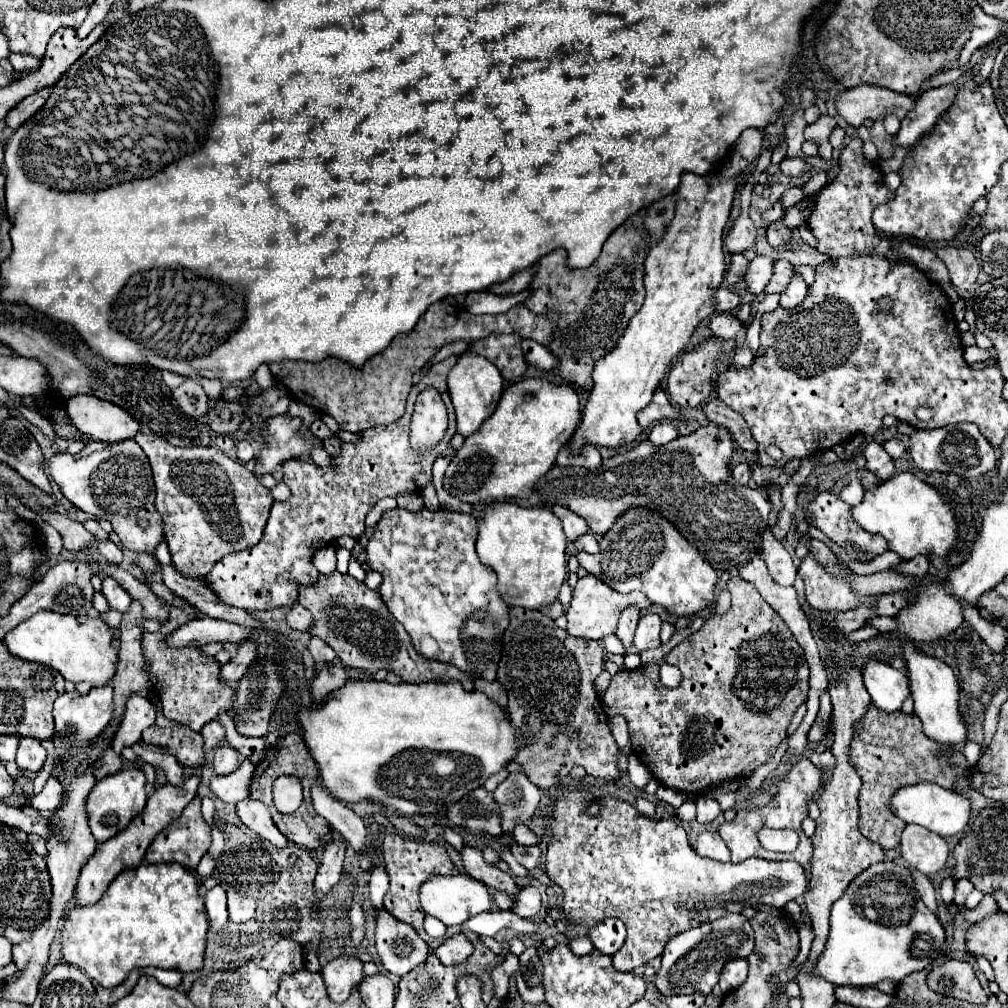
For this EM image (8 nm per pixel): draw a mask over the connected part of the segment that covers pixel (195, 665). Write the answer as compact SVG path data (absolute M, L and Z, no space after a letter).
M170 604L170 614L162 622L158 632L146 632L142 638L142 654L144 654L144 672L148 674L148 680L156 694L160 696L164 716L168 720L180 722L184 726L190 726L192 730L200 730L206 722L214 720L220 712L226 712L232 708L232 696L234 688L230 688L226 682L220 680L220 664L214 656L202 654L200 646L182 646L172 648L166 642L166 636L170 636L180 626L188 624L194 616L186 610Z

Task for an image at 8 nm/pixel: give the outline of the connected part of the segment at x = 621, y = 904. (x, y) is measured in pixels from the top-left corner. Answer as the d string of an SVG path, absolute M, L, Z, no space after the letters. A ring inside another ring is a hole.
M566 792L554 806L552 832L554 838L548 844L546 872L556 882L566 898L562 910L570 922L580 926L594 926L602 918L620 918L628 928L624 950L620 950L612 962L618 972L632 972L652 958L658 958L668 938L690 930L702 922L716 920L728 912L740 912L742 900L748 906L768 904L772 908L784 908L786 902L800 898L808 888L808 878L798 862L768 862L762 858L750 858L740 864L720 864L710 858L700 858L688 844L684 828L676 820L650 820L642 816L634 806L624 800L602 796L602 810L596 816L588 816L584 810L584 792ZM734 906L740 906L734 910Z

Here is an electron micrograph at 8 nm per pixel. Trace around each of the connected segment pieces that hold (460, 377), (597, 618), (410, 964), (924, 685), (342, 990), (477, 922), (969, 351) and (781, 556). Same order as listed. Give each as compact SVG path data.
M462 354L460 356L456 366L448 374L448 392L454 402L458 432L464 438L468 438L476 430L480 430L480 426L492 416L492 412L496 410L498 400L502 396L502 388L504 388L502 376L496 370L496 366L492 366L492 362L488 362L486 358L480 358L476 354Z
M586 574L586 576L578 578L570 608L566 610L566 618L568 618L568 628L566 630L568 630L570 636L576 636L576 638L602 640L602 638L606 638L606 636L616 632L618 616L630 604L638 604L640 608L648 608L650 606L648 598L644 598L644 594L640 594L640 592L620 594L620 592L612 590L608 584L604 584L600 578L596 578L594 574Z
M378 912L376 920L376 948L382 966L396 976L404 976L428 958L428 944L416 930L388 914Z
M904 646L906 666L910 670L910 690L914 700L914 712L922 720L924 734L940 746L956 746L968 740L968 726L960 710L960 684L956 674L944 662L918 652L914 646Z
M338 956L330 962L326 962L320 970L326 990L328 990L328 998L334 1002L344 1002L350 994L350 990L354 986L360 984L360 980L364 978L362 972L362 962L354 956Z
M496 910L496 912L482 912L468 918L462 924L466 930L476 932L478 936L494 936L500 928L512 928L520 934L542 934L542 922L526 920L514 914L512 910Z
M970 346L970 348L966 348L964 358L966 358L966 362L972 366L972 364L976 364L976 362L988 360L988 358L990 358L990 354L988 354L988 352L984 352L984 350L980 350L978 346Z
M770 530L764 534L762 550L772 578L776 578L776 582L780 582L782 586L792 586L796 580L796 566L786 548L780 542L776 542L776 538L772 538Z

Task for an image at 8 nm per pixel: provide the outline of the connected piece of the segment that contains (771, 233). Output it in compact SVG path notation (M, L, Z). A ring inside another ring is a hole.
M774 222L766 228L766 238L770 246L784 246L790 238L790 230L782 222Z

